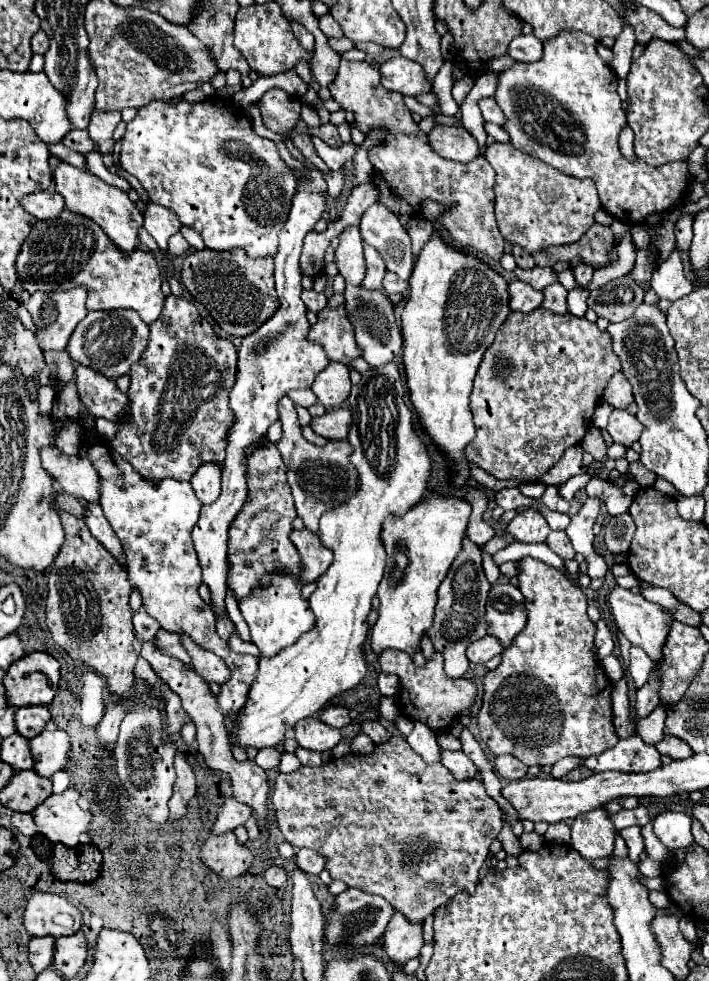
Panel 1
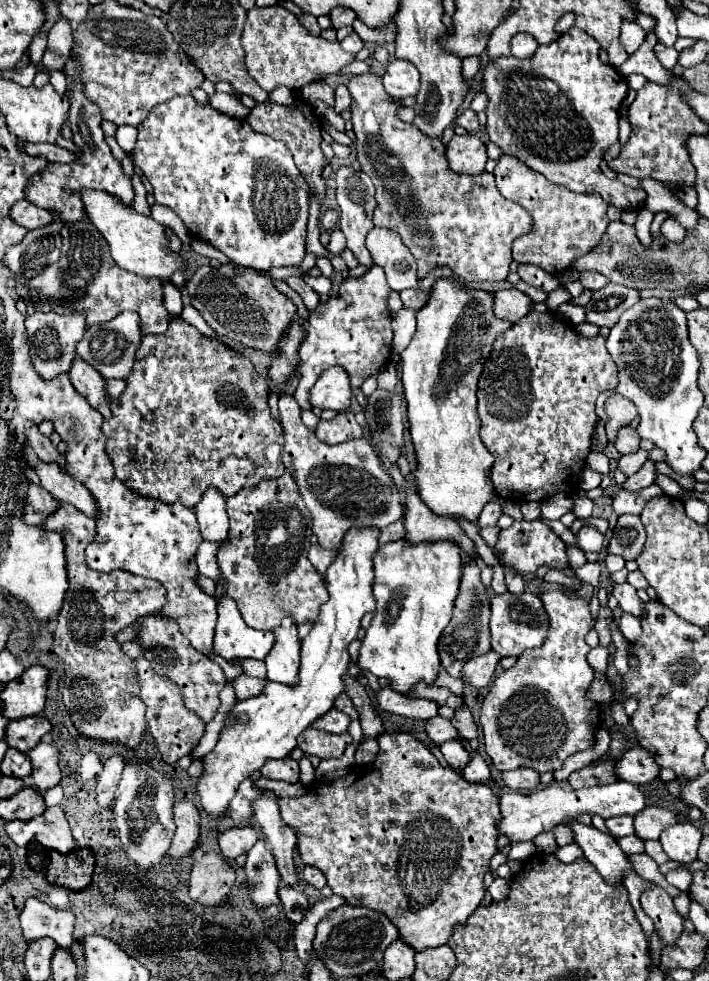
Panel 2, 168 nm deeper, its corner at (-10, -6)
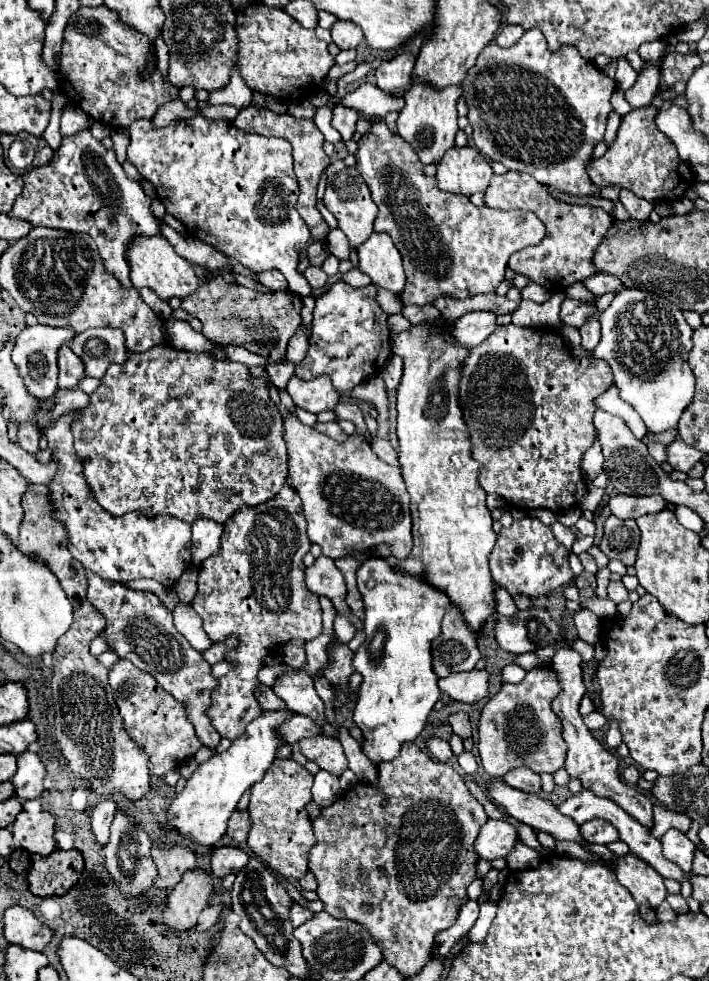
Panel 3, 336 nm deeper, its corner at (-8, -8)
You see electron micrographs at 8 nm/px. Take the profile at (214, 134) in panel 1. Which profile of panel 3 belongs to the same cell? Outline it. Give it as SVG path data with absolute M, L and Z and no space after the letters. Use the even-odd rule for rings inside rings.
M200 112L186 120L174 120L164 128L156 128L152 120L142 118L128 128L128 134L128 162L138 168L144 180L154 184L166 212L184 224L188 236L208 242L256 274L266 270L282 272L290 284L290 292L302 298L312 294L312 286L298 272L300 252L310 242L310 230L296 210L298 182L292 170L292 146L288 140L250 134L236 128L230 120L208 120Z

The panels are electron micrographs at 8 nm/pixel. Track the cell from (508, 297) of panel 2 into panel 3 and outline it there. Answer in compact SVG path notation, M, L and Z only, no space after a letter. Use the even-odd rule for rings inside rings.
M478 310L478 312L468 312L462 318L454 322L452 336L456 338L458 344L466 344L470 348L482 344L494 330L496 330L496 314Z

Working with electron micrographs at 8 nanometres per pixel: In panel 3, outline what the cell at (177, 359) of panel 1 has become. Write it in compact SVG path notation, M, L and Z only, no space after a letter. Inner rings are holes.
M164 344L152 346L146 352L132 352L124 364L112 364L108 368L106 376L102 378L102 386L90 396L90 406L82 408L82 416L78 418L78 422L72 424L72 434L74 434L74 448L84 464L84 476L90 488L94 490L98 504L114 516L138 510L146 516L170 514L184 522L194 522L196 518L210 518L224 524L232 516L232 512L236 512L236 508L240 508L242 504L256 506L260 502L266 502L280 492L282 484L286 484L288 454L282 440L282 416L268 396L266 382L262 378L254 378L246 364L216 360L208 354L174 350Z

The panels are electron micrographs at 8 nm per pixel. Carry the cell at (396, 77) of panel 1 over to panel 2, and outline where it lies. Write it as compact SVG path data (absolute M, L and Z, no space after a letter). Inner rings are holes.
M390 60L382 76L382 82L392 98L406 98L414 96L420 88L420 74L412 62Z

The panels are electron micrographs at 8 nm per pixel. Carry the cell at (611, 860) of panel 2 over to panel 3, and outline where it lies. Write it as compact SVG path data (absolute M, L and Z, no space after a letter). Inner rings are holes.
M494 782L494 784L488 784L488 798L502 806L506 810L508 816L516 818L518 822L524 822L528 826L532 826L534 830L542 830L542 832L548 832L552 834L556 840L568 840L568 842L576 842L580 846L588 846L590 842L580 834L580 824L576 824L570 816L564 816L558 812L558 806L538 794L526 794L526 792L520 792L520 790L514 790L510 786L506 786L504 782Z

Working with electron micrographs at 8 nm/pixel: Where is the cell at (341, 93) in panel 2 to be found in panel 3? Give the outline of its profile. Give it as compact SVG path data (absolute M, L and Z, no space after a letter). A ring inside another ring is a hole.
M336 104L332 110L332 126L342 134L342 140L348 142L356 130L358 112L352 108L346 108L342 104Z

